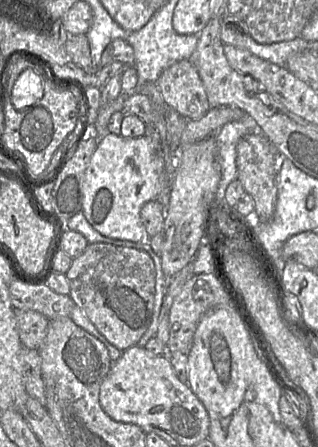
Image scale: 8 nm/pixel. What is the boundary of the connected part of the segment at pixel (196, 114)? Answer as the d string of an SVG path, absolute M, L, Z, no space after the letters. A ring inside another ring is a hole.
M188 59L164 70L156 85L164 101L188 120L199 119L211 109L199 74Z

